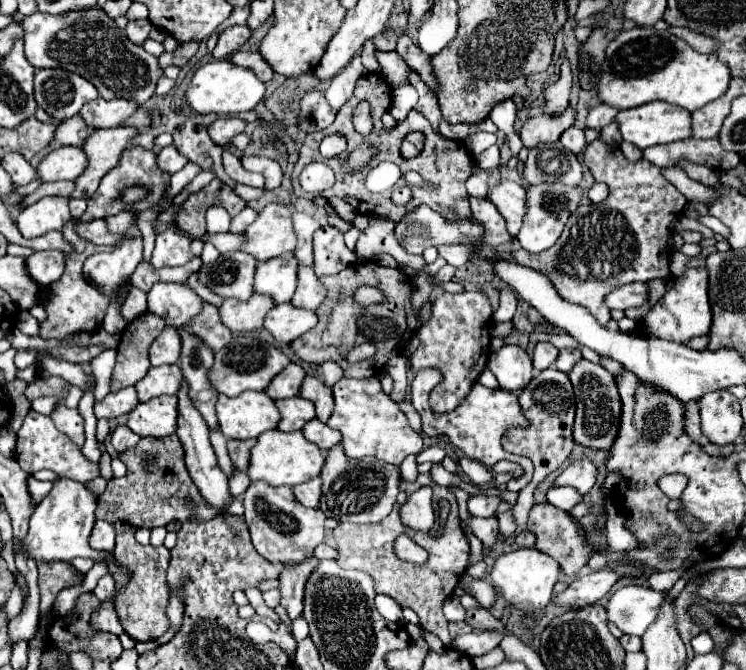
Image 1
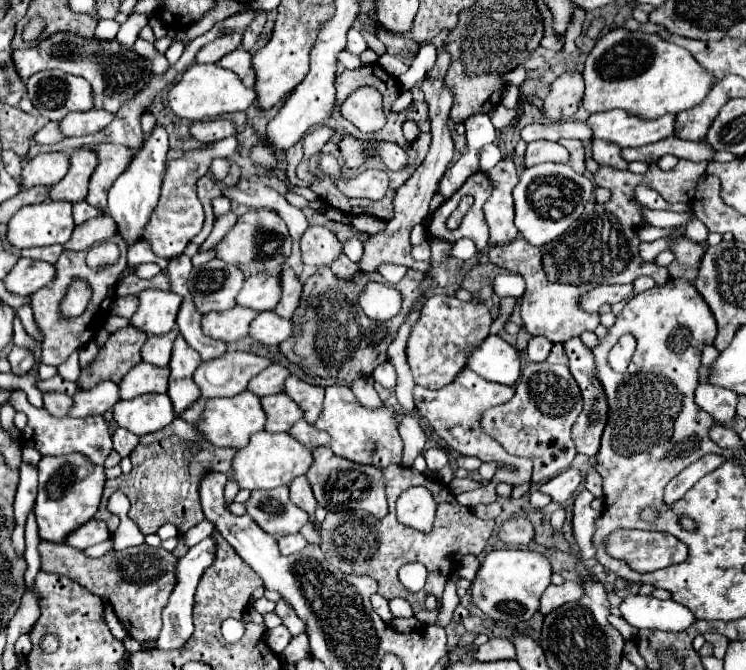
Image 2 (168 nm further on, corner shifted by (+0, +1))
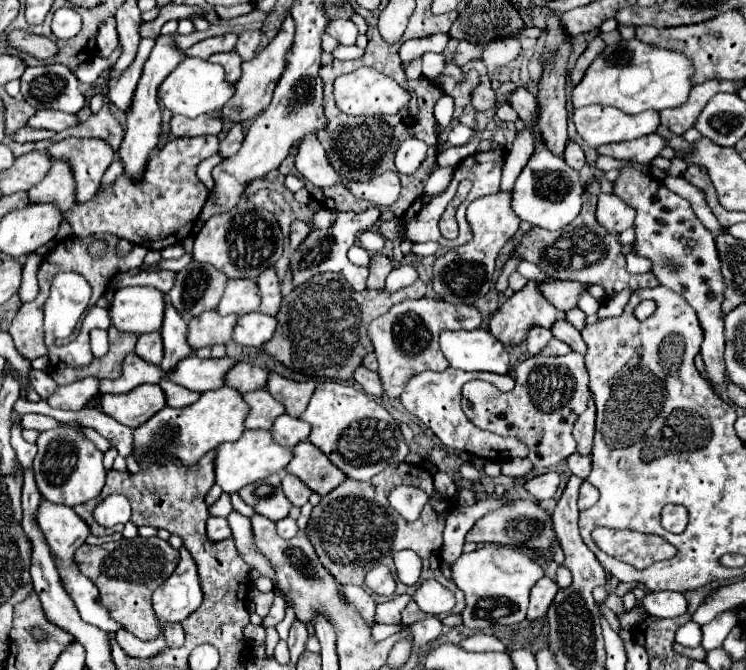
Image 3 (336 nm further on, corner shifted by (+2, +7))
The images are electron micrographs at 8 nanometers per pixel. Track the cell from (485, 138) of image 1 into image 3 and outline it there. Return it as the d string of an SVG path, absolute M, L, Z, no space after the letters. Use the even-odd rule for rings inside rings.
M437 166L435 172L431 172L429 178L427 178L423 194L425 196L437 196L437 194L441 194L449 186L449 182L453 178L453 172L455 172L455 168L451 168L451 166Z

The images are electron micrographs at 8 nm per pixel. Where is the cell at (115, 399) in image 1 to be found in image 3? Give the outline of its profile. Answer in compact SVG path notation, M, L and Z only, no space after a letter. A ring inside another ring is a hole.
M83 378L67 386L59 386L53 396L47 398L51 408L61 410L81 410L89 404L89 400L99 398L99 378Z

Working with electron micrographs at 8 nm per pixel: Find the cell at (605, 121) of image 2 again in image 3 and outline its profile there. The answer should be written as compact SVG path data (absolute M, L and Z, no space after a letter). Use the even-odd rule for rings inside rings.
M583 106L573 112L573 122L581 138L589 146L599 148L601 144L611 144L601 140L623 142L653 134L657 132L661 118L659 112L641 112L639 116L631 116L611 106Z

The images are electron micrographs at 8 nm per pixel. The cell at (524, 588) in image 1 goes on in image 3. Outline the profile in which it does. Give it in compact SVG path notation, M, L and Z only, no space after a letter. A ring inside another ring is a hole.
M487 544L471 554L461 554L451 568L453 582L463 590L467 608L461 618L467 628L481 630L493 624L517 624L525 620L529 606L529 592L533 584L545 576L543 568L517 548Z

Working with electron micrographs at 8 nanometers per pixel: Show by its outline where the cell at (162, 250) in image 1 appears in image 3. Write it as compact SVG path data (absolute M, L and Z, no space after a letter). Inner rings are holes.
M197 136L197 138L175 138L167 142L157 154L151 156L147 164L147 176L143 184L131 184L121 176L115 186L107 192L99 192L93 200L77 204L65 212L71 220L73 232L81 238L101 232L111 232L133 244L141 244L151 250L163 250L171 244L183 242L199 218L209 192L195 176L197 164L219 150L217 136Z

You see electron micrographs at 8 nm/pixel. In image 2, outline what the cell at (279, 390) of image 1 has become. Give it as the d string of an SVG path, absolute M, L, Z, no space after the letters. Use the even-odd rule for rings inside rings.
M271 364L265 370L261 370L261 374L257 374L251 382L249 382L249 390L257 396L267 396L267 394L279 394L283 392L283 382L289 376L289 370L285 366L279 364Z

